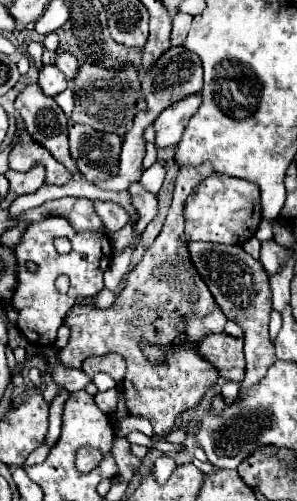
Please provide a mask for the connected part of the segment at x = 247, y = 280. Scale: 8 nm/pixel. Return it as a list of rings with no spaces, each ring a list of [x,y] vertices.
[[[186,242],[190,258],[212,296],[216,298],[222,312],[238,322],[244,330],[244,354],[246,354],[246,374],[240,382],[240,390],[246,392],[260,384],[266,370],[274,364],[274,346],[268,340],[268,322],[272,312],[272,294],[268,284],[268,274],[260,262],[250,258],[242,246],[210,244],[210,242]]]

